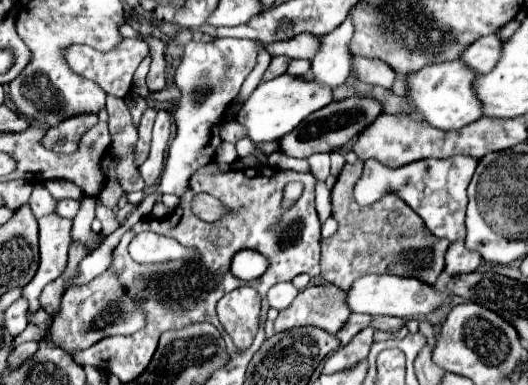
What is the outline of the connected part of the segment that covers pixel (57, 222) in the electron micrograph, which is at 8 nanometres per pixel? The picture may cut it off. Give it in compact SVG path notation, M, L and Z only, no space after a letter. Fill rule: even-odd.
M59 215L39 219L39 269L33 281L23 289L33 313L41 309L41 289L65 271L67 249L71 245L71 225L71 219L63 219Z

